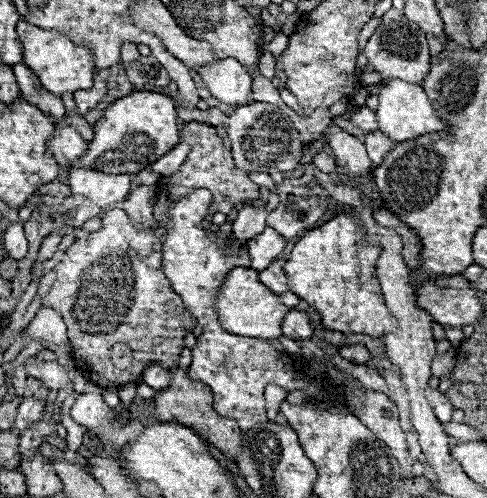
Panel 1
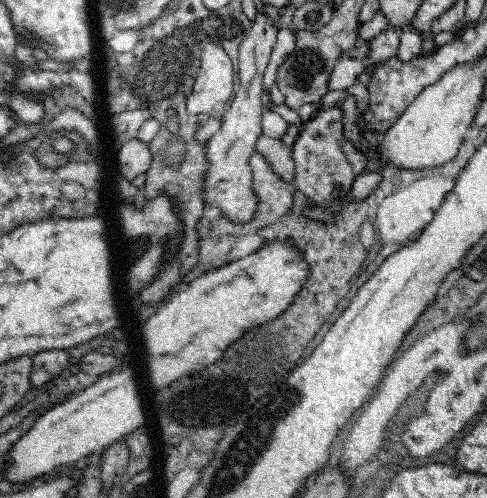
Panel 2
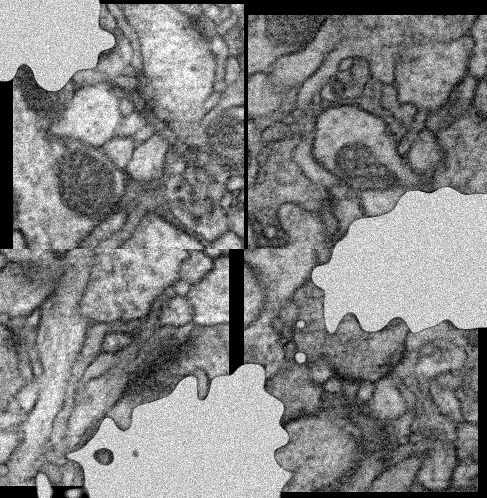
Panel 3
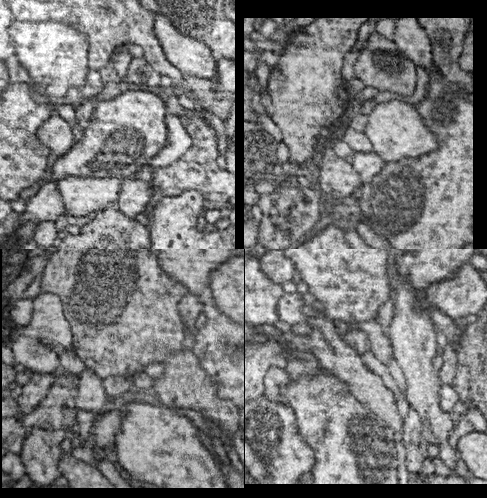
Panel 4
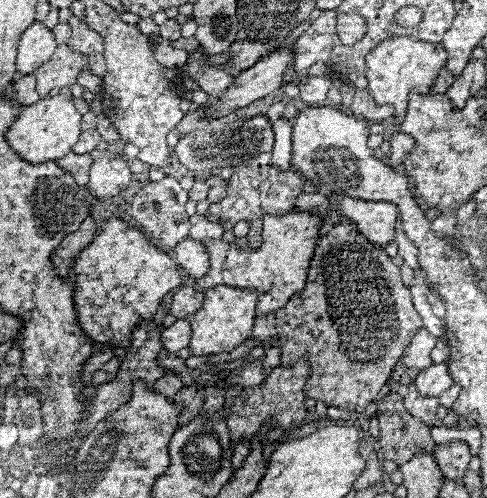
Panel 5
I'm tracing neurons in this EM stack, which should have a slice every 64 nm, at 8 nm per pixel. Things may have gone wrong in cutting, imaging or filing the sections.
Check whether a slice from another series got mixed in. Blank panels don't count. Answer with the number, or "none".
2

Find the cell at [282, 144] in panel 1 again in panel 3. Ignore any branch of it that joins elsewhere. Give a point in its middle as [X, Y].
[235, 140]

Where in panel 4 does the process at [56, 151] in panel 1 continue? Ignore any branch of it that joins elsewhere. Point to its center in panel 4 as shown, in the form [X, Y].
[56, 134]

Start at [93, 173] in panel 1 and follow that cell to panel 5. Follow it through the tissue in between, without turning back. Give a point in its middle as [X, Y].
[376, 220]

